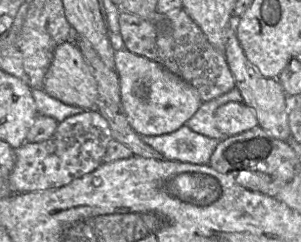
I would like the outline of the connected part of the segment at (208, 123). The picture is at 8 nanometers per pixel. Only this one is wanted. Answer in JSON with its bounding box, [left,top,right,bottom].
[186,87,243,142]

